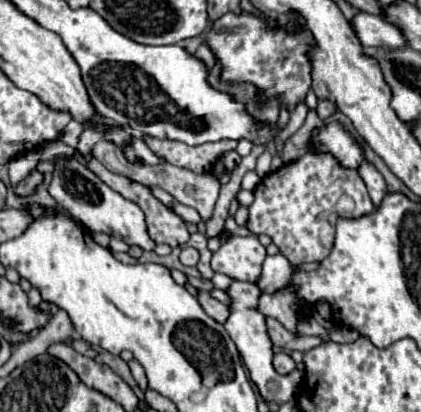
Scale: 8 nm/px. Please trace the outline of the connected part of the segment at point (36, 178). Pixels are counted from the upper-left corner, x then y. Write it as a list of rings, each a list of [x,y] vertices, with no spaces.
[[[34,171],[34,173],[30,173],[30,177],[28,177],[28,179],[24,179],[24,181],[22,181],[22,183],[16,187],[16,195],[20,195],[20,197],[34,195],[36,187],[38,187],[42,181],[44,181],[44,175],[42,175],[40,171]]]

